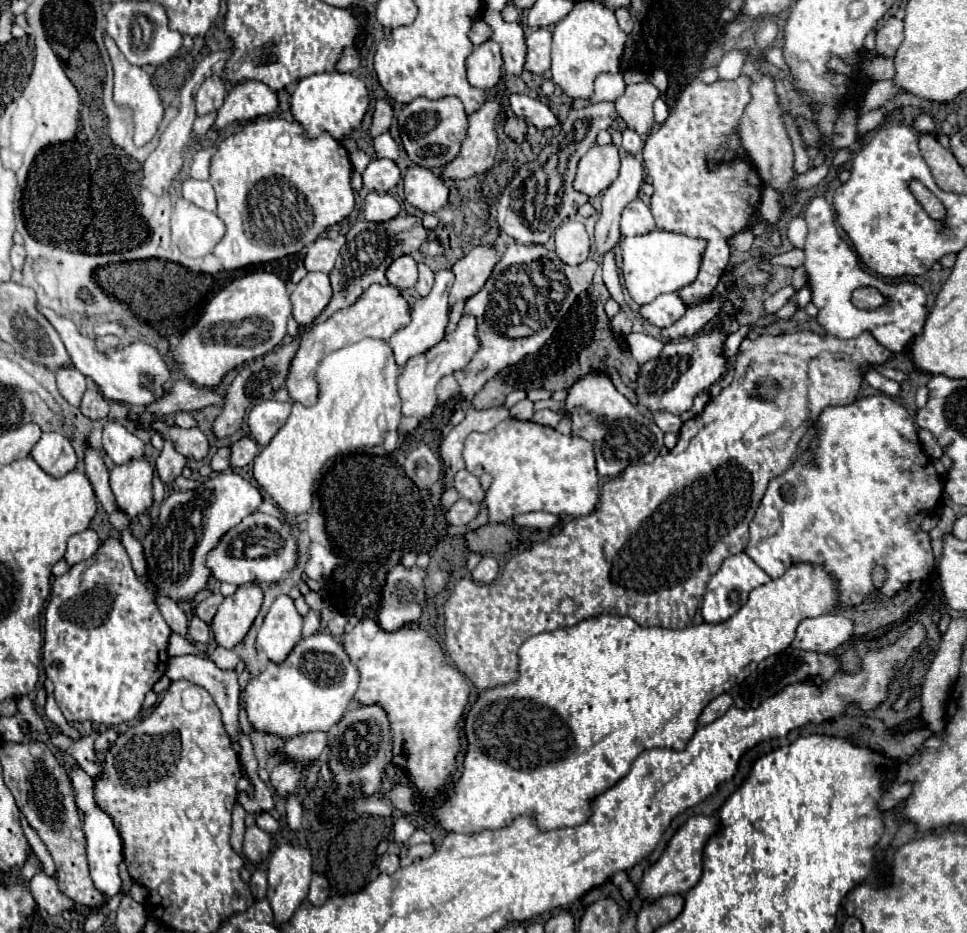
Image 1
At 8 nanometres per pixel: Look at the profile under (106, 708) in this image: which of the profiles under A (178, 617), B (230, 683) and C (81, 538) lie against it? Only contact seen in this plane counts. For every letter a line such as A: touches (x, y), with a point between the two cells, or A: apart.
A: touches (162, 616)
B: touches (166, 666)
C: touches (89, 557)

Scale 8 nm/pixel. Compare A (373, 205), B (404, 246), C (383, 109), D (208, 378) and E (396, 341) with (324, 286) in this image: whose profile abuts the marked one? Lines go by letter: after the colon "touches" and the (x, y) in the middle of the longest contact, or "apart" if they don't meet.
A: apart
B: touches (329, 301)
C: apart
D: touches (291, 302)
E: apart

